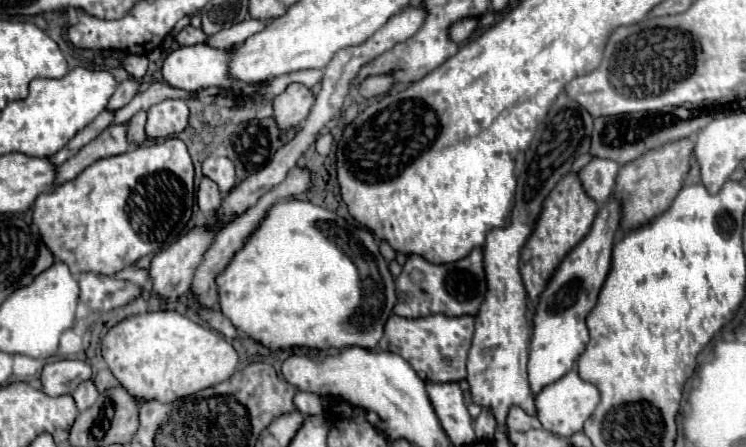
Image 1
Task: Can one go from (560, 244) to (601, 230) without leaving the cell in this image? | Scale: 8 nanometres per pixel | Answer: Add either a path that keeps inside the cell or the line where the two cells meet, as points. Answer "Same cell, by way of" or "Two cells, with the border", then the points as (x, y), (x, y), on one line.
Two cells, with the border (533, 306), (538, 305), (542, 292), (546, 289), (550, 278), (552, 278), (558, 266), (560, 266), (562, 260), (590, 232), (599, 207)

